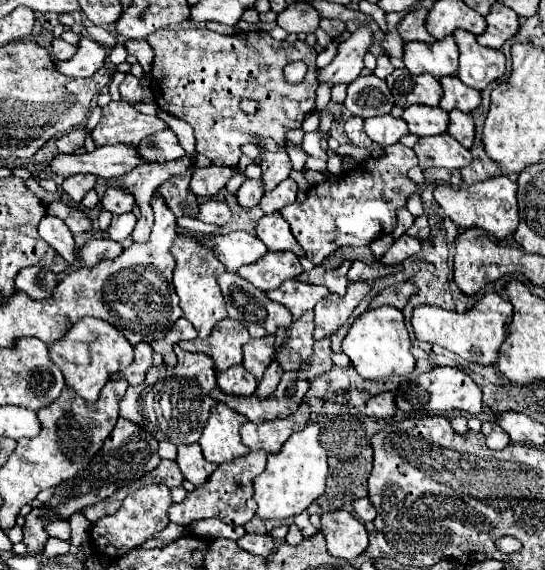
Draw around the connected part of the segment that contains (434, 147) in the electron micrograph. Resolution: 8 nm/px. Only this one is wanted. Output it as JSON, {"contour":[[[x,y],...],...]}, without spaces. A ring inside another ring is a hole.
{"contour":[[[448,133],[438,137],[424,137],[414,145],[419,164],[408,172],[411,180],[418,185],[425,182],[426,167],[444,167],[444,169],[464,169],[472,163],[472,155],[466,147],[456,143]]]}

